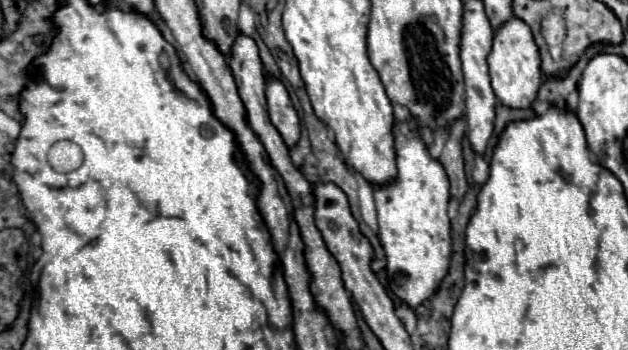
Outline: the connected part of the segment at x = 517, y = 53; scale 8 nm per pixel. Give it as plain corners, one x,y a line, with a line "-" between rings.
520,18
508,20
494,34
494,46
488,56
488,66
490,66
492,88
500,104
504,104
506,108
516,108
516,110
524,110
532,106
532,102
536,100
538,88
542,86
542,80
544,80
542,68
540,68
542,60
540,60
540,52
534,42
532,30

